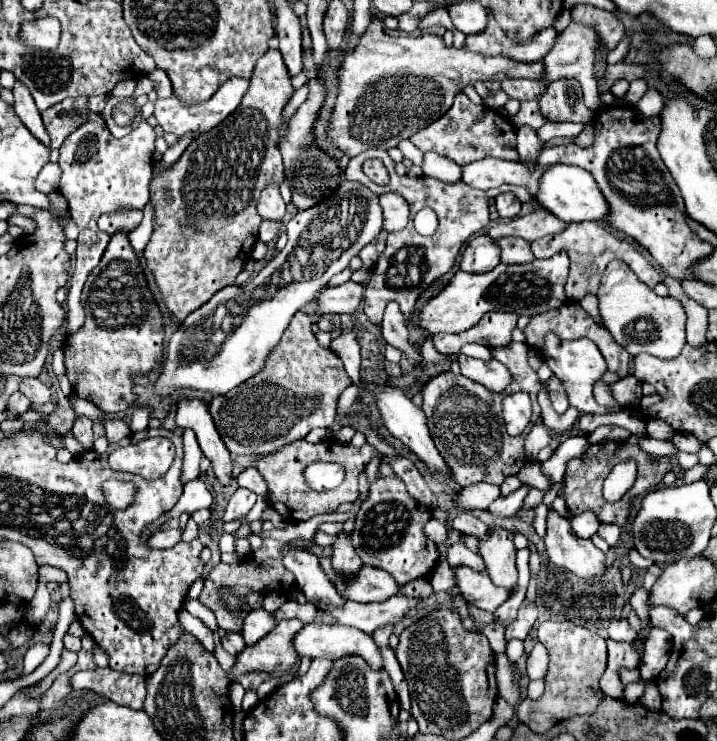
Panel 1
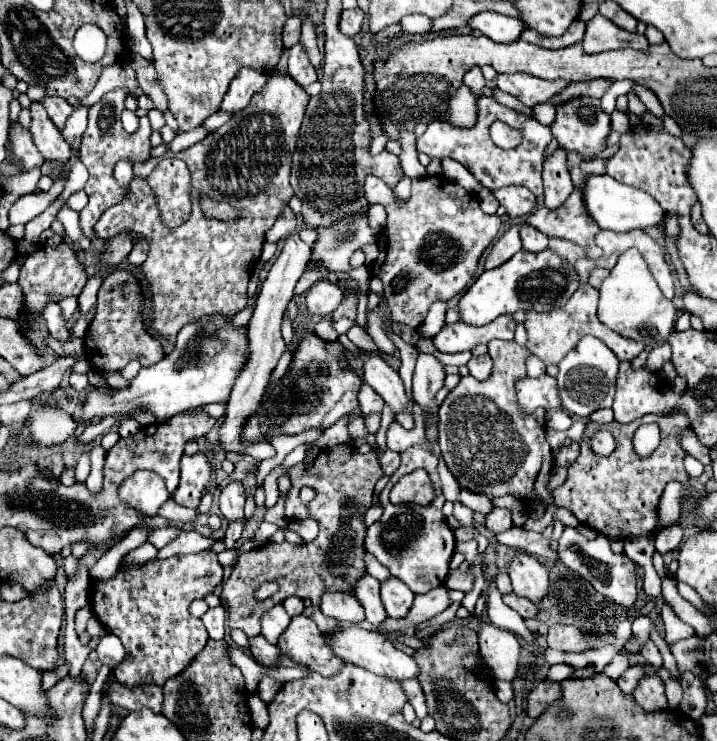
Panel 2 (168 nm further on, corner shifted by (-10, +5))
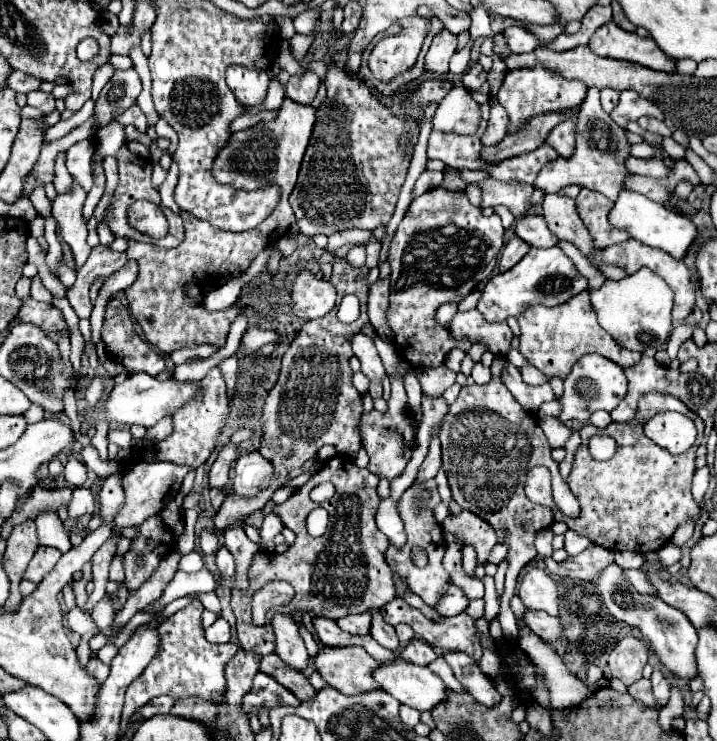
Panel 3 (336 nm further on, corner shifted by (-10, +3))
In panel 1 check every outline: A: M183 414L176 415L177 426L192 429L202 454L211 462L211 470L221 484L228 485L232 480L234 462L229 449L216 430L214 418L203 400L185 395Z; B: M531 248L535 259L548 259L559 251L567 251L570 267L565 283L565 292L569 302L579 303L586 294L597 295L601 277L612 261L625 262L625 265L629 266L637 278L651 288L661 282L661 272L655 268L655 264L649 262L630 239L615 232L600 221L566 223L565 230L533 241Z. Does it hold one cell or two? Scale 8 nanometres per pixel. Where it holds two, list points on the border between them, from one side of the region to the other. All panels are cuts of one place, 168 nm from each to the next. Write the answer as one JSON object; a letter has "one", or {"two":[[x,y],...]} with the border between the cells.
{"A":"one","B":"one"}

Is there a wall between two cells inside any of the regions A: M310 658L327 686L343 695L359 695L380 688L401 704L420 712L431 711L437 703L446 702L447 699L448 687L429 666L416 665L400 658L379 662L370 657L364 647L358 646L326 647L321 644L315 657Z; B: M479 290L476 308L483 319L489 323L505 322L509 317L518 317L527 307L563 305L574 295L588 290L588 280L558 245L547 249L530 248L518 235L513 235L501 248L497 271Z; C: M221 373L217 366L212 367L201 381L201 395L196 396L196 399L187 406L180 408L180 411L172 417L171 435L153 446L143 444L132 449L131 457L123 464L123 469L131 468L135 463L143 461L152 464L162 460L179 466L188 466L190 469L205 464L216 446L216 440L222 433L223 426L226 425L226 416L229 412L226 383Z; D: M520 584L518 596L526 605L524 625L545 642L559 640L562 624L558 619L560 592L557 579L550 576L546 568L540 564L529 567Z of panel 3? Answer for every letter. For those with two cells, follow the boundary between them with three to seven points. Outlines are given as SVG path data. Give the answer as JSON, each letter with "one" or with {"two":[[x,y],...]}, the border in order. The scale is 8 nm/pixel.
{"A":{"two":[[379,662],[371,674],[379,687]]},"B":{"two":[[530,248],[512,266],[503,272],[495,272]]},"C":"one","D":{"two":[[526,608],[542,610],[557,617]]}}

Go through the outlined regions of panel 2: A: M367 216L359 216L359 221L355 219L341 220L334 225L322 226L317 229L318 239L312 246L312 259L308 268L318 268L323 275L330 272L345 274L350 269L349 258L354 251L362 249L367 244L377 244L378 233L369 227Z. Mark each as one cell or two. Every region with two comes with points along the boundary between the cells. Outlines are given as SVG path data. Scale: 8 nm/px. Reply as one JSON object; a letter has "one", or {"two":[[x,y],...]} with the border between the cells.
{"A":"one"}

